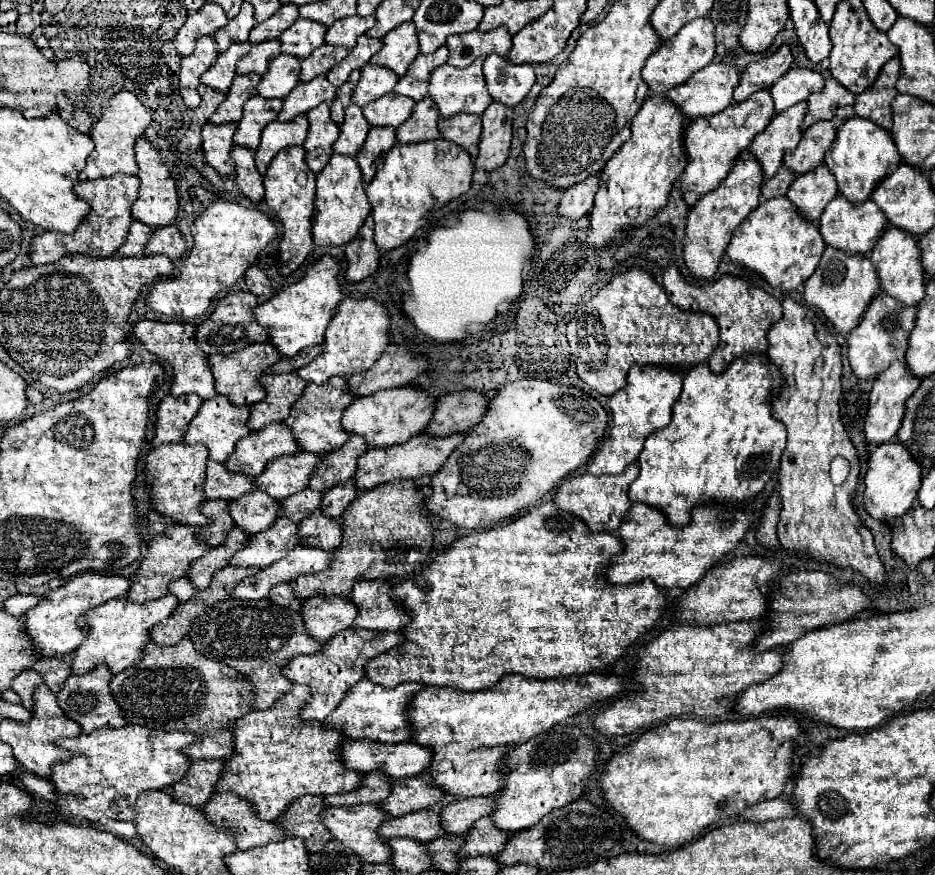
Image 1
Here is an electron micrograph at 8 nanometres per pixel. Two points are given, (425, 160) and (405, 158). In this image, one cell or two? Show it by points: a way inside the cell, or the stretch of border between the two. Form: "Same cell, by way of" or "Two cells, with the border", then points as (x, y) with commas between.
Same cell, by way of (421, 158)

